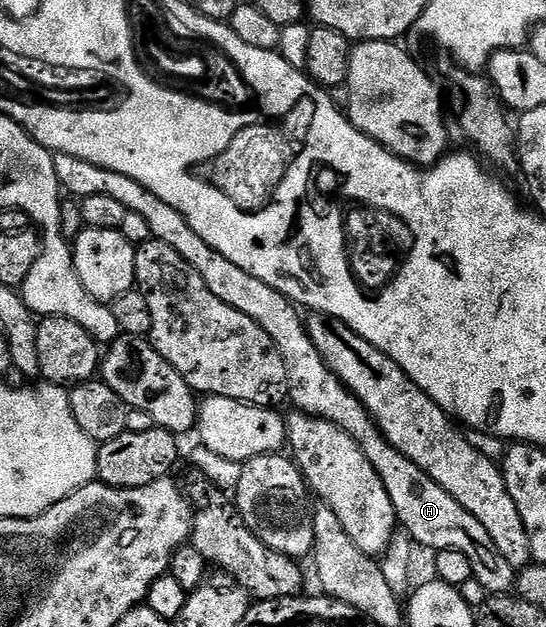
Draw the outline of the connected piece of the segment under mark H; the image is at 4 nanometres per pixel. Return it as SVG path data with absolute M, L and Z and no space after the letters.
M54 154L54 167L59 187L71 199L81 200L97 194L112 196L119 204L124 204L127 211L144 216L151 235L157 241L168 244L168 248L176 248L176 252L180 252L180 256L184 256L184 260L188 260L188 264L200 272L204 284L208 284L209 290L219 300L224 300L224 304L232 304L232 308L236 308L236 312L244 312L244 316L252 316L252 320L256 320L256 324L260 324L260 328L272 336L272 344L280 348L280 356L284 356L284 368L288 368L289 401L294 402L293 409L336 424L348 432L356 444L360 444L364 456L368 456L368 464L376 468L380 480L384 480L384 488L388 488L388 496L392 496L392 508L401 529L406 529L405 533L415 543L418 541L420 545L427 546L430 552L464 552L464 556L468 556L468 564L472 564L474 582L482 585L487 595L506 596L513 591L516 572L512 564L508 564L508 560L496 552L496 544L492 544L492 536L488 536L484 529L483 519L477 518L473 509L456 504L456 500L452 500L452 496L448 496L448 492L444 492L444 488L440 488L432 476L416 468L412 460L405 458L396 448L392 448L392 444L386 442L382 429L375 424L374 417L367 412L364 404L326 367L326 361L320 356L316 344L312 344L312 336L308 336L303 315L298 315L299 307L288 296L276 292L276 288L264 284L264 280L256 280L256 276L251 276L249 272L244 272L244 268L232 264L232 260L220 256L216 248L204 244L204 240L192 232L184 216L176 212L176 208L164 204L160 196L148 192L148 188L136 180L67 154Z

